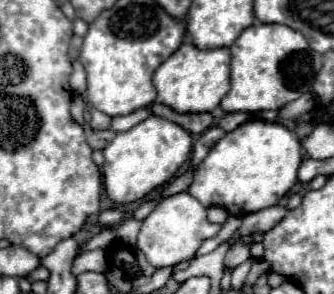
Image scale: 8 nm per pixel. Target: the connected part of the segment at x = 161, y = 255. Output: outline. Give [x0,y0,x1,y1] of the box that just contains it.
[136,193,220,269]

